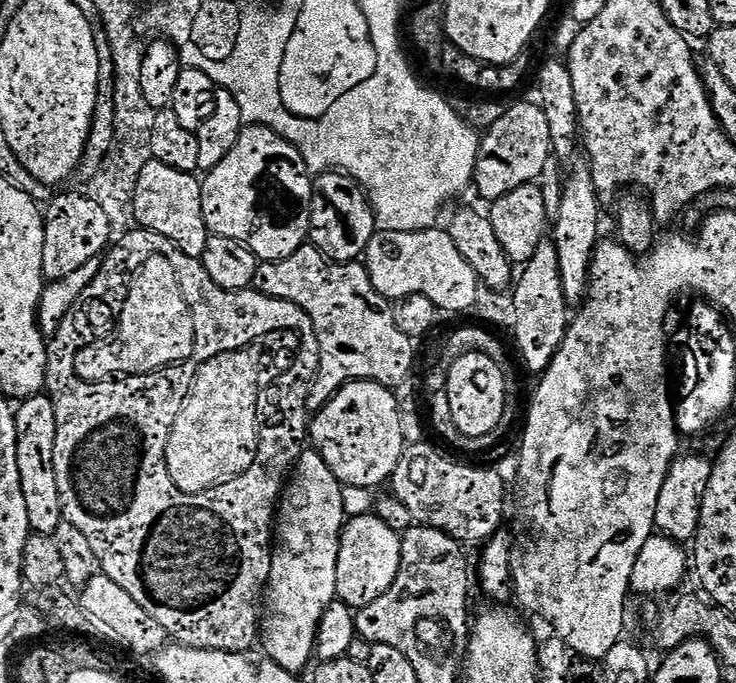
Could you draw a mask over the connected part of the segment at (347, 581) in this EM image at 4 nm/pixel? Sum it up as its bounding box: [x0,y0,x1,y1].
[337,514,402,610]

